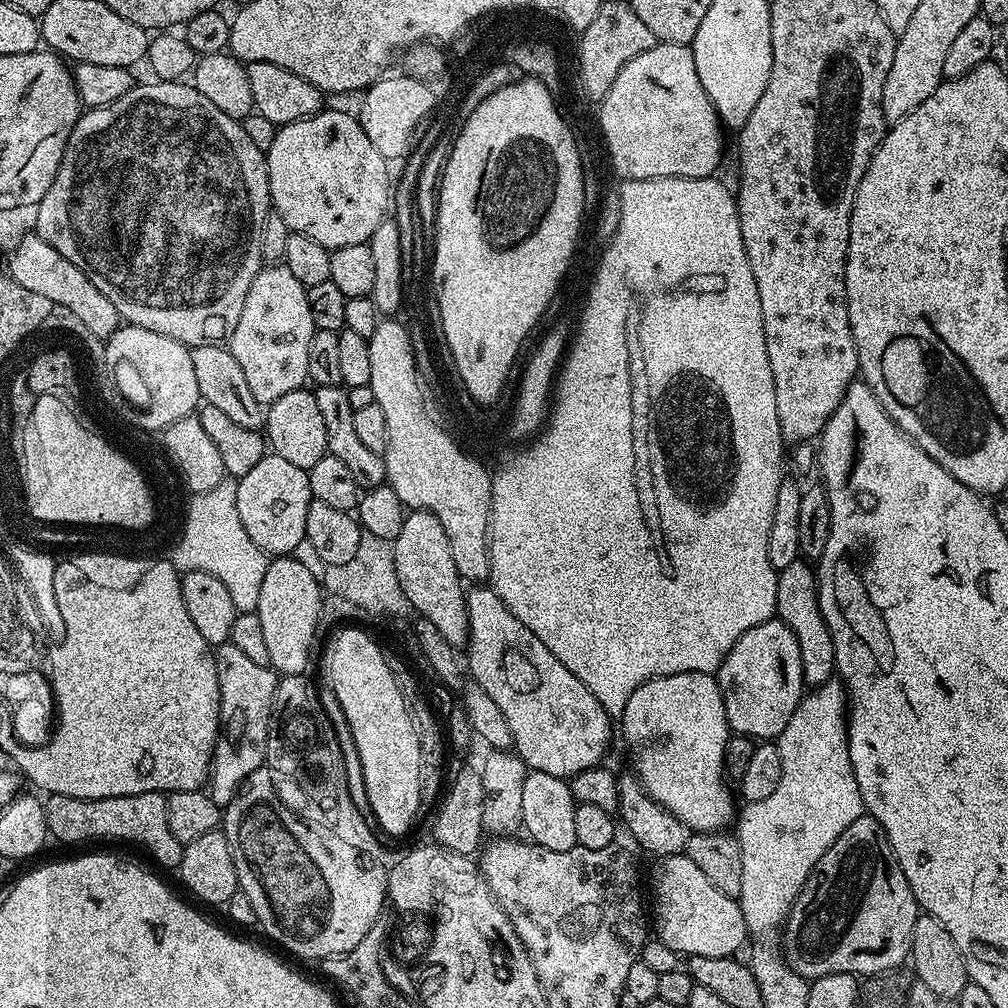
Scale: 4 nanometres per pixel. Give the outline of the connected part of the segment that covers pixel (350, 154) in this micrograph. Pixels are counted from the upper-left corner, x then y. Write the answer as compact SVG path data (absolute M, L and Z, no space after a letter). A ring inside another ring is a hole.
M351 115L319 116L316 120L307 120L283 129L275 137L275 143L267 157L275 211L284 216L290 229L310 234L310 238L318 238L318 242L322 242L327 248L369 243L378 226L389 215L389 165L378 154L378 150L374 150L374 146L366 142L366 134L362 134Z

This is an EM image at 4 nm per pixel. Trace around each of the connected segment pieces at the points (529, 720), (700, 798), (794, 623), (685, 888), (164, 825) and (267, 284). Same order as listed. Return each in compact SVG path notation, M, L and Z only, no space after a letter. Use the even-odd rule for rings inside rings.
M476 586L468 597L466 668L471 679L498 702L510 722L514 751L533 772L571 778L605 758L612 724L608 711L539 638L498 598L491 586Z
M683 672L682 674L660 676L656 680L651 680L642 686L638 686L638 690L634 690L634 694L630 694L630 698L626 702L622 723L624 723L624 740L628 743L628 752L632 755L633 766L636 767L634 769L635 775L648 791L649 796L653 796L663 808L670 810L670 814L677 816L692 832L719 832L727 829L733 823L732 796L734 800L734 792L733 789L731 792L724 785L724 782L726 783L724 749L730 737L730 729L726 718L726 710L724 709L724 699L720 693L720 685L715 675L706 672Z
M803 559L790 562L790 566L779 571L776 578L776 616L798 638L798 654L802 654L802 674L805 685L827 684L836 672L834 642L820 609L820 599L816 593L816 574L811 563Z
M686 854L679 856L666 856L659 861L660 869L656 872L656 889L652 892L652 904L650 900L650 912L656 915L654 920L655 939L665 943L670 950L679 953L681 957L705 956L706 958L722 958L723 956L736 956L744 940L749 939L748 927L742 916L740 901L735 896L722 894L718 886L713 886L706 874L690 862Z
M147 792L133 796L115 796L101 800L79 800L69 796L49 795L44 804L48 831L64 844L79 840L125 840L145 848L164 868L179 869L184 845L171 833L168 801L161 793Z
M262 262L246 290L246 298L242 298L242 310L238 313L238 326L234 326L232 339L228 341L227 351L232 353L234 362L238 362L238 370L242 370L242 379L250 389L251 396L257 406L267 406L278 402L278 398L286 398L286 394L301 391L309 383L310 342L314 342L317 332L314 322L310 322L310 302L308 301L309 285L302 282L290 270L290 262Z

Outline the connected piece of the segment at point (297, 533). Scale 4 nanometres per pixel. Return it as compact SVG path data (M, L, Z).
M269 454L262 458L262 462L256 463L245 476L239 477L239 481L238 514L242 514L242 522L246 522L246 530L250 530L250 538L254 538L254 542L258 542L258 546L262 546L262 550L266 550L269 557L284 558L292 554L298 542L307 537L306 522L310 522L310 510L314 503L305 469L290 466L290 462Z

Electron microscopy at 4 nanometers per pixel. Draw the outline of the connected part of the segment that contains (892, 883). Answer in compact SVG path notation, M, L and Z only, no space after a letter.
M867 814L859 816L854 822L850 822L850 826L846 826L846 830L842 830L842 834L831 846L826 850L826 854L822 854L822 858L814 866L814 870L808 875L808 880L802 886L802 890L798 894L798 898L792 904L791 910L788 911L788 919L782 925L782 947L784 950L784 961L797 972L799 976L811 982L817 976L825 976L826 974L838 974L839 972L850 972L860 978L869 978L879 976L883 972L888 972L892 968L899 968L909 959L912 951L912 935L914 934L914 922L918 915L918 905L912 887L906 882L906 874L902 874L902 870L898 866L898 862L892 853L890 842L886 838L886 830L877 822L874 817Z

